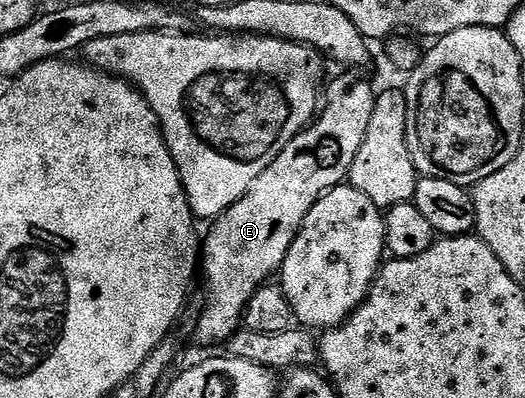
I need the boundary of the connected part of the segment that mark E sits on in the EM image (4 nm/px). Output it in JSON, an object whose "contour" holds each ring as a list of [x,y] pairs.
{"contour":[[[366,79],[336,80],[310,126],[288,141],[280,157],[252,181],[240,201],[213,220],[214,228],[207,235],[205,232],[200,247],[200,275],[206,278],[210,294],[194,327],[200,342],[225,344],[243,326],[246,306],[259,287],[281,272],[284,257],[288,257],[288,249],[292,249],[292,241],[312,205],[349,176],[352,161],[364,145],[375,98],[376,87]]]}

